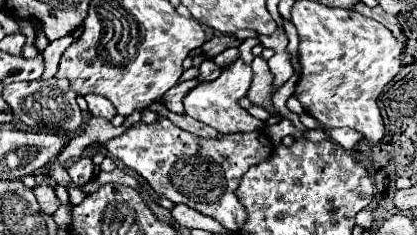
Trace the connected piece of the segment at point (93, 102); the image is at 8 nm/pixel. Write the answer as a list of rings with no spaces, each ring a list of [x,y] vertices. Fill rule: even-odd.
[[[88,94],[84,96],[86,102],[88,102],[88,108],[92,112],[92,116],[102,116],[102,118],[108,118],[112,120],[116,116],[116,108],[104,98],[104,96],[98,96],[98,94]]]

